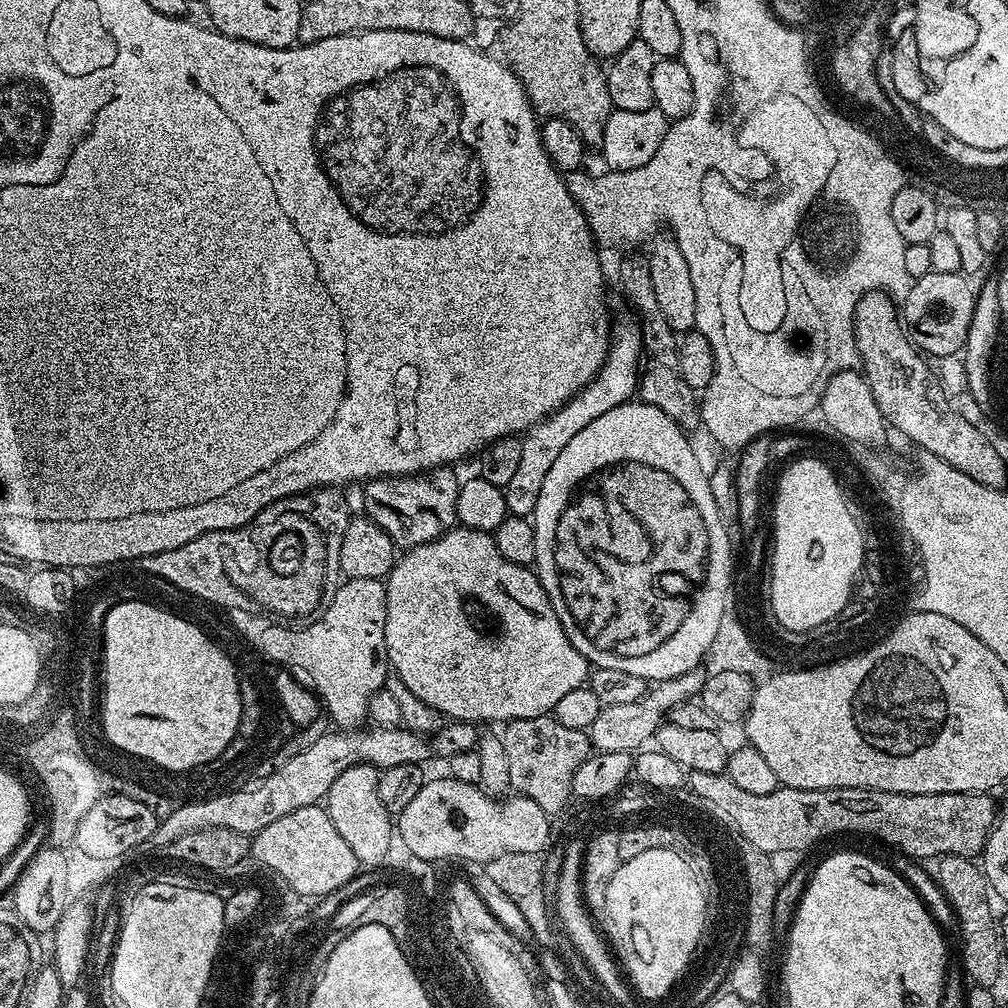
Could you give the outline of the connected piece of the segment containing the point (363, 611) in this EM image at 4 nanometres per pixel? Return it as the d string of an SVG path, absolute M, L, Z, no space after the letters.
M374 578L345 579L330 606L309 622L305 632L264 632L264 648L269 652L265 661L284 668L302 687L315 693L340 730L355 730L368 720L370 698L385 687L390 675L384 585L384 580Z

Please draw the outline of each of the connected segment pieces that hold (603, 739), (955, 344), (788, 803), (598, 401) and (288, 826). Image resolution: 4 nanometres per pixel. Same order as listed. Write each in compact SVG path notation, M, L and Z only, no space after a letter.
M699 666L669 680L659 681L655 685L656 708L652 708L651 699L648 698L638 702L622 702L622 706L603 705L598 718L594 718L590 729L593 749L596 752L609 752L610 754L618 754L619 752L632 754L643 749L647 745L644 743L647 740L649 743L655 737L656 731L660 729L662 718L669 715L672 707L676 707L680 703L695 701L699 697L706 679L706 672L703 672L703 670L704 668Z
M963 271L954 274L931 272L912 281L910 294L906 294L902 302L902 323L921 353L939 358L946 354L957 354L963 349L978 295L977 285L972 285L967 279L971 280Z
M693 772L687 777L687 787L690 791L702 798L703 801L710 802L725 819L730 826L739 826L744 835L752 840L753 844L758 844L760 848L778 849L778 848L797 848L803 847L806 844L819 845L821 840L827 836L836 836L839 832L857 832L860 836L873 836L876 840L881 840L884 844L893 844L898 851L904 856L913 856L917 862L923 862L934 858L935 856L966 856L976 858L983 853L988 834L996 825L996 817L998 815L997 801L992 801L993 798L987 792L947 792L946 794L894 794L893 792L883 792L882 790L870 790L869 788L819 788L818 790L802 790L801 788L785 788L777 786L770 794L750 794L746 790L734 786L734 782L724 772L715 772L714 774L706 774L705 772Z
M635 319L624 320L613 327L610 332L608 353L604 365L598 374L586 385L581 392L571 396L557 412L552 412L539 420L533 428L523 433L520 445L522 459L518 462L518 471L514 479L504 489L506 506L513 516L531 517L536 510L538 494L542 490L542 482L546 482L546 474L550 474L550 466L554 466L554 458L562 454L566 442L582 430L582 426L590 426L594 418L602 418L606 410L614 410L614 406L629 403L638 392L638 373L641 370L640 326Z
M311 804L278 822L270 822L261 832L251 837L251 859L265 864L272 872L281 876L280 880L302 894L328 896L332 891L346 886L357 879L358 865L350 846L334 830L327 807Z

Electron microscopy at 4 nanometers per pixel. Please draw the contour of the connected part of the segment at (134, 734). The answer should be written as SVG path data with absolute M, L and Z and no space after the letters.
M124 598L120 602L124 608L117 602L105 614L102 627L102 719L107 723L111 740L116 741L117 746L130 748L132 752L151 757L160 764L172 765L172 768L184 768L185 765L196 764L197 760L208 760L208 756L218 759L239 730L240 712L243 706L240 701L240 677L237 665L224 660L224 656L220 656L216 648L212 648L208 640L200 636L200 632L192 632L188 624L180 624L180 620L164 616L164 612L155 612L152 604L148 608L140 608L140 598Z

